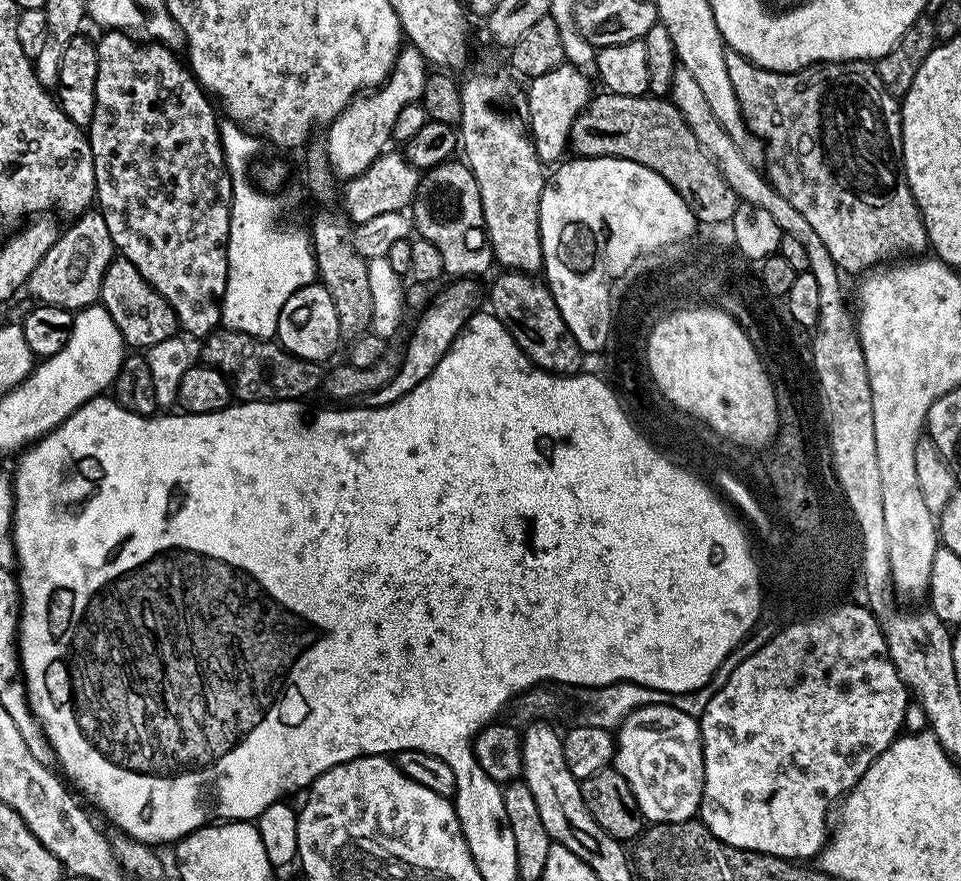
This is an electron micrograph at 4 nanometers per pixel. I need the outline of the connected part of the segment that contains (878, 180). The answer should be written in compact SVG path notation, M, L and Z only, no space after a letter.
M728 50L726 70L748 129L764 143L762 168L768 181L814 226L818 238L830 250L830 258L834 258L841 270L864 274L881 262L920 254L929 247L920 207L904 177L901 105L882 86L882 78L878 78L869 61L837 60L799 68L796 72L775 72L758 68L742 54Z

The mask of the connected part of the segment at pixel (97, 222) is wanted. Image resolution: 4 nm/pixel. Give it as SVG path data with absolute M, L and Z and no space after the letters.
M89 210L63 229L60 237L50 246L46 258L28 275L27 291L37 296L40 304L53 304L56 308L79 310L89 308L100 298L102 278L114 258L110 230L98 210Z

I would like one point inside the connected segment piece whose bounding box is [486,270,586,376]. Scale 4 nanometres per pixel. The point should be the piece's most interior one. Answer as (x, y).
(524, 305)

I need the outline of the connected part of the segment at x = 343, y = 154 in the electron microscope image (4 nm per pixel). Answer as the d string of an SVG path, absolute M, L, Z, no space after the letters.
M411 46L401 47L400 57L383 85L353 98L345 106L343 114L327 125L328 160L337 177L360 176L382 155L392 140L392 127L399 111L402 106L417 103L423 97L429 75L430 68L422 53Z

